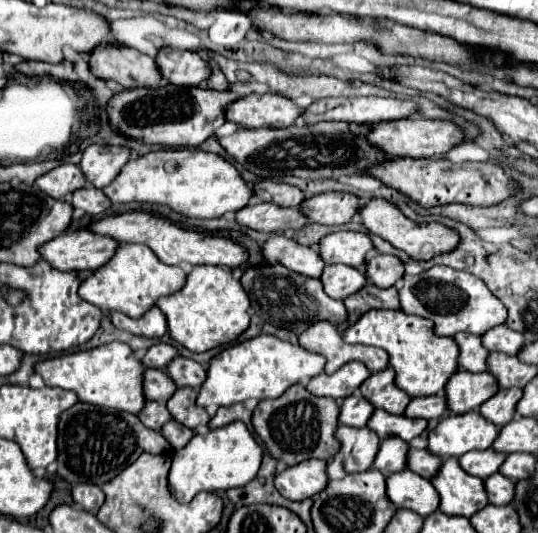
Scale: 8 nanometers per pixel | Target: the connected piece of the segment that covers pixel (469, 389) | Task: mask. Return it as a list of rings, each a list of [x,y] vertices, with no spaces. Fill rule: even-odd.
[[[458,370],[454,378],[446,384],[446,398],[450,402],[452,414],[466,414],[470,410],[476,410],[492,398],[498,392],[498,380],[486,372],[486,374],[474,374],[466,370]]]

